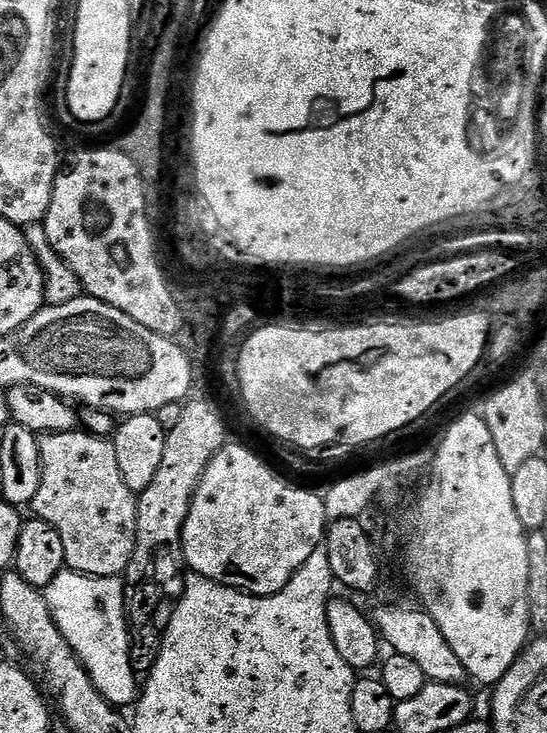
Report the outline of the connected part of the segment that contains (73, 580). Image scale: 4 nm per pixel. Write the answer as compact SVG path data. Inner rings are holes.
M65 570L46 589L48 605L62 638L70 642L74 654L90 674L94 686L111 704L124 710L138 699L138 680L132 669L132 640L128 637L128 616L124 613L126 584L118 576L87 576Z

